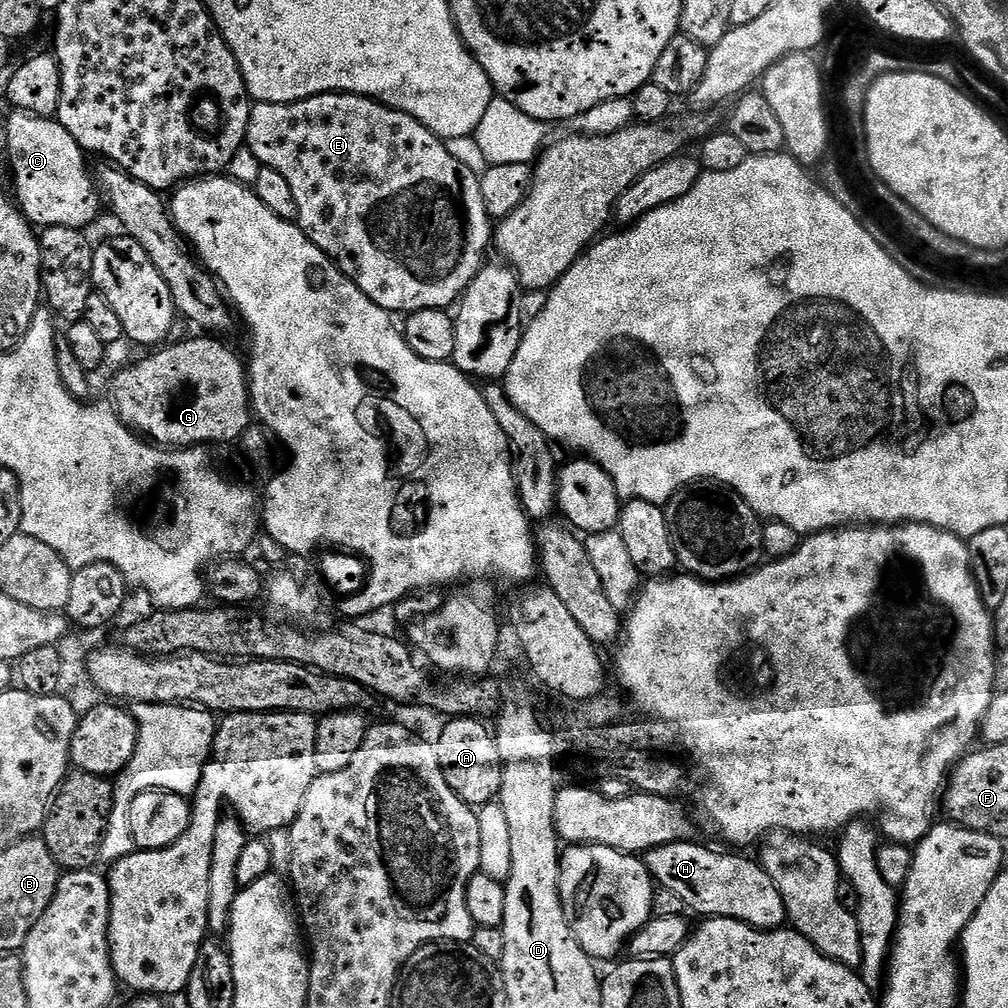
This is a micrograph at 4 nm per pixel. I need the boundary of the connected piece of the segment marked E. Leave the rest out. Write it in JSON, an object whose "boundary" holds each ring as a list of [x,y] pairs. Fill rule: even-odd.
{"boundary":[[[323,92],[320,96],[307,96],[304,100],[295,100],[292,104],[253,103],[246,146],[253,152],[261,166],[270,170],[278,170],[282,178],[286,178],[290,191],[294,194],[294,202],[298,202],[298,214],[295,223],[325,252],[335,264],[378,306],[382,306],[393,314],[407,314],[431,308],[451,309],[470,286],[470,282],[478,274],[478,270],[486,263],[484,251],[490,248],[494,240],[494,224],[486,210],[486,202],[482,202],[480,177],[474,170],[462,166],[456,161],[450,150],[446,150],[444,141],[436,136],[422,122],[410,118],[410,114],[399,112],[397,108],[388,108],[371,96],[355,96],[349,92]]]}

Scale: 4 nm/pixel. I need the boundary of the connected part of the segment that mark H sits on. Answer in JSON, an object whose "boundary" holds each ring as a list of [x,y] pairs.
{"boundary":[[[691,839],[677,844],[663,844],[643,853],[642,859],[653,881],[659,887],[671,890],[682,898],[685,909],[697,912],[697,917],[721,916],[740,920],[751,928],[771,930],[779,928],[788,919],[782,894],[766,874],[763,864],[755,859],[735,856],[735,851],[715,852],[704,844],[692,844]]]}

